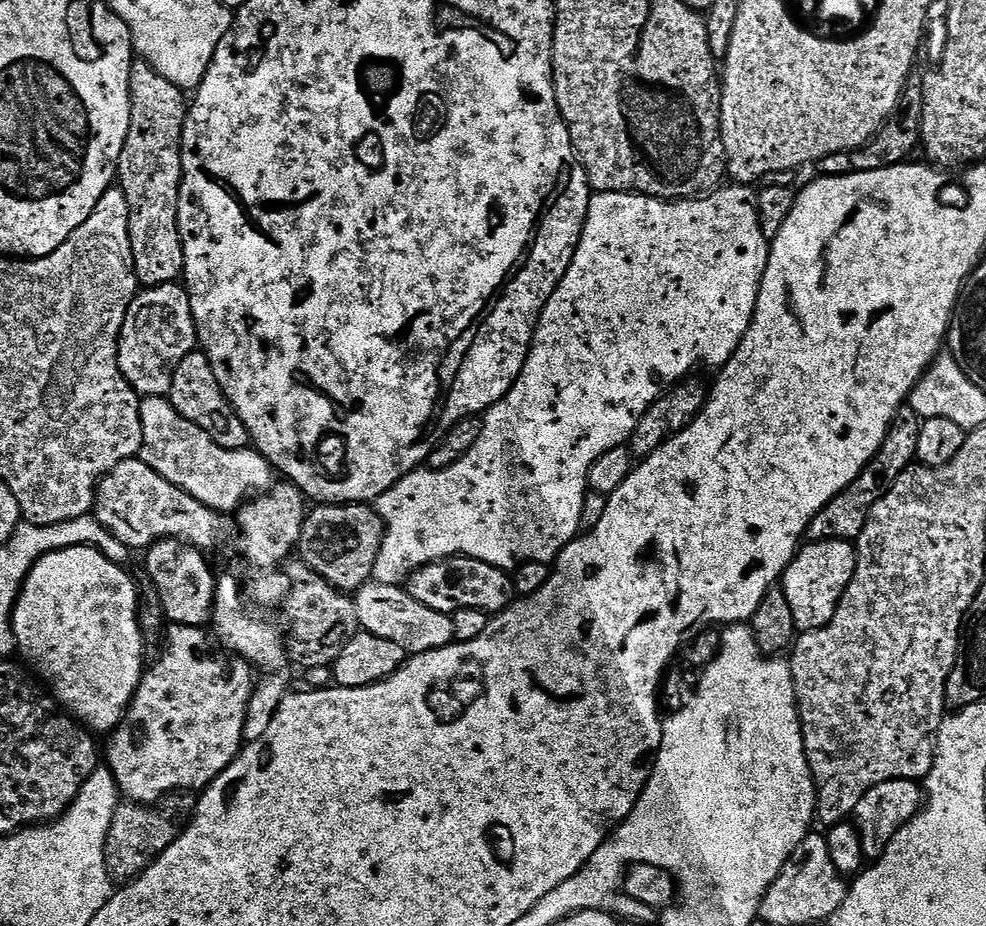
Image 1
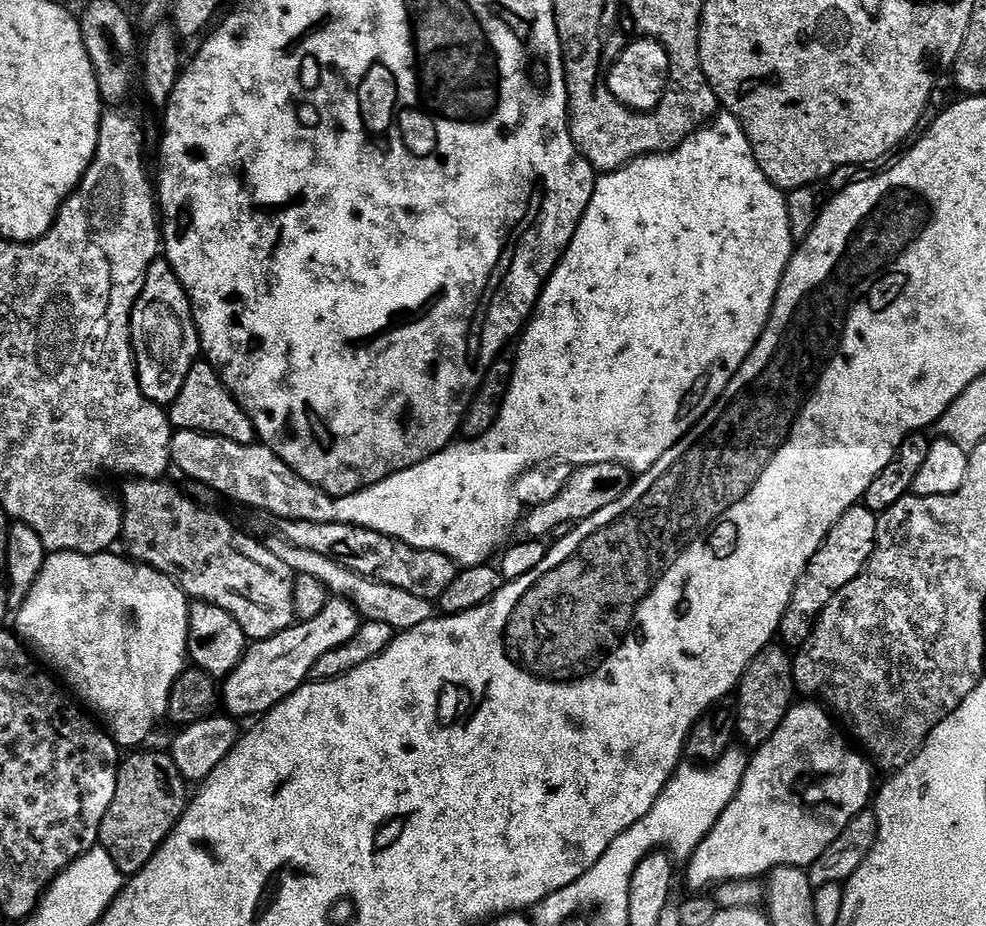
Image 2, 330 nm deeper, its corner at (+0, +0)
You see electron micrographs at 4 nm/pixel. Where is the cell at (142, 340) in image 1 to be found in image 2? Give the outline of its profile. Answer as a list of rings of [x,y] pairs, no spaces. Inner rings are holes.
[[[157,258],[146,274],[142,294],[132,308],[132,355],[136,357],[136,377],[147,400],[171,406],[186,382],[186,374],[198,362],[200,335],[192,320],[188,291],[178,282],[167,259]]]

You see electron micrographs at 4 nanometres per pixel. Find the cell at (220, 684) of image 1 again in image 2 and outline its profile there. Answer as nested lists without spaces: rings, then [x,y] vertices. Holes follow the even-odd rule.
[[[330,598],[322,606],[322,614],[318,618],[310,618],[293,623],[284,632],[274,634],[268,640],[255,641],[245,651],[240,664],[230,673],[222,684],[222,702],[229,708],[233,717],[256,716],[269,712],[276,704],[281,704],[290,694],[294,694],[312,675],[314,662],[326,654],[326,650],[334,650],[359,630],[362,617],[353,608],[349,600]]]

